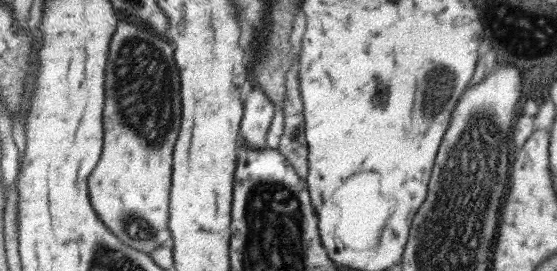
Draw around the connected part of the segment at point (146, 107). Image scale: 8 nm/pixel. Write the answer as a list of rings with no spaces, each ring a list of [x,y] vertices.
[[[117,16],[103,76],[102,149],[86,179],[89,203],[99,221],[121,243],[147,255],[170,237],[167,220],[172,152],[182,115],[180,79],[172,55],[173,46],[168,39],[157,36],[146,26],[125,22]]]

